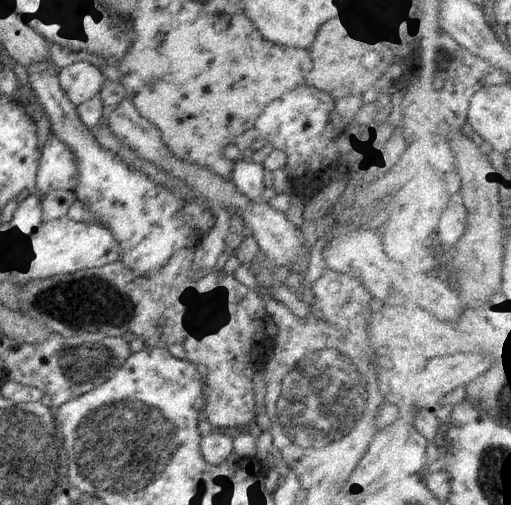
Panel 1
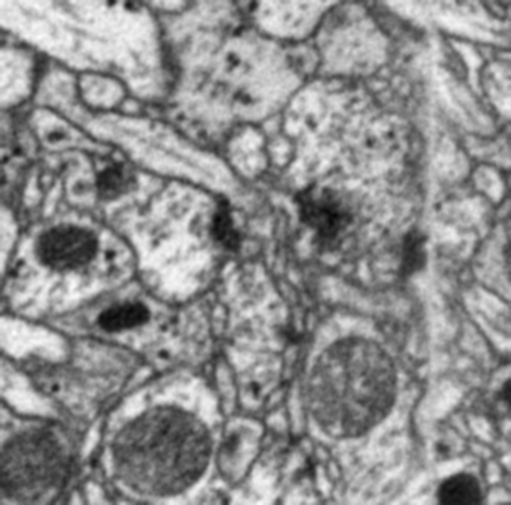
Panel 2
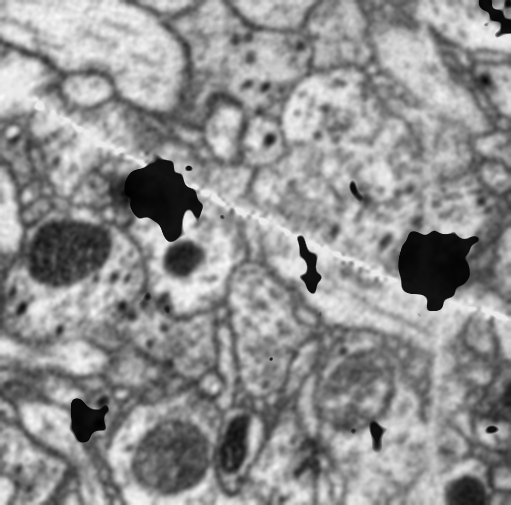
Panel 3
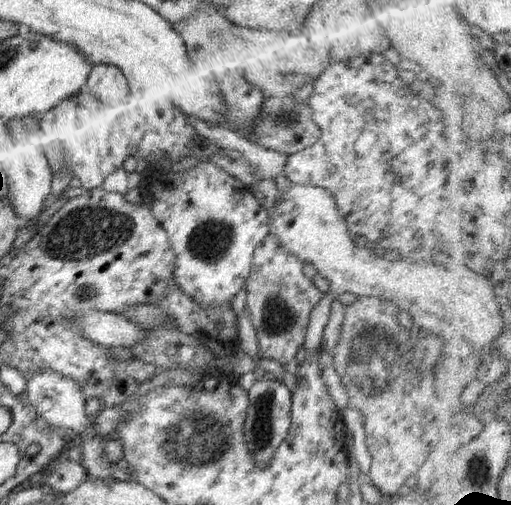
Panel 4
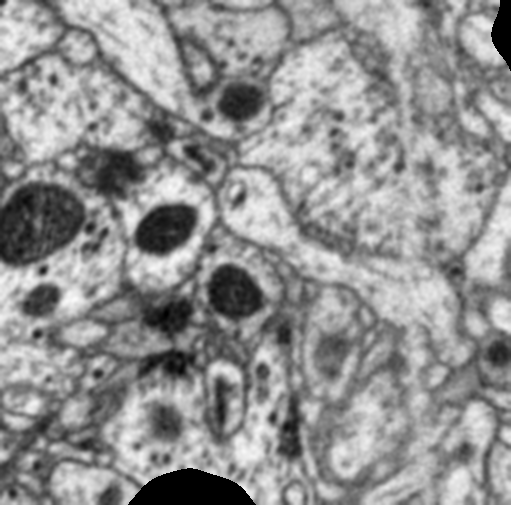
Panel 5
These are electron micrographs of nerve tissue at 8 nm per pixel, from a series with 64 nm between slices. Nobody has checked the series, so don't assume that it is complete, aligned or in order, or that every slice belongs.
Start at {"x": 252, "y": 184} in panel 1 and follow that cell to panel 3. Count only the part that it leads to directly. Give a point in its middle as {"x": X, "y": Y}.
{"x": 222, "y": 131}

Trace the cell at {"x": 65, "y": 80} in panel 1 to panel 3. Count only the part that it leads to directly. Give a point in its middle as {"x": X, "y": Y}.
{"x": 88, "y": 91}

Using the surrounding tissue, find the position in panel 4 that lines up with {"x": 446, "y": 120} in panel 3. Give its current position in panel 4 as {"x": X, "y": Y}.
{"x": 467, "y": 100}

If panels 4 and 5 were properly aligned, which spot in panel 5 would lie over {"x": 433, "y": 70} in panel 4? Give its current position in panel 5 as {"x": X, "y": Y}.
{"x": 385, "y": 44}

